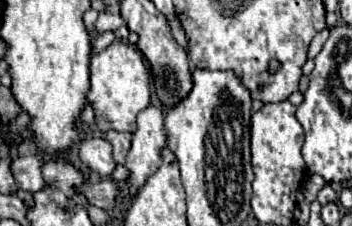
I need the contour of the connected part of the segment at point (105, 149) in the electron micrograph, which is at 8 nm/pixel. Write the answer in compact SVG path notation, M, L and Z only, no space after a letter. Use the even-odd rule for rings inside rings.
M84 139L78 147L78 159L90 171L108 177L116 163L112 159L112 145L106 139Z

